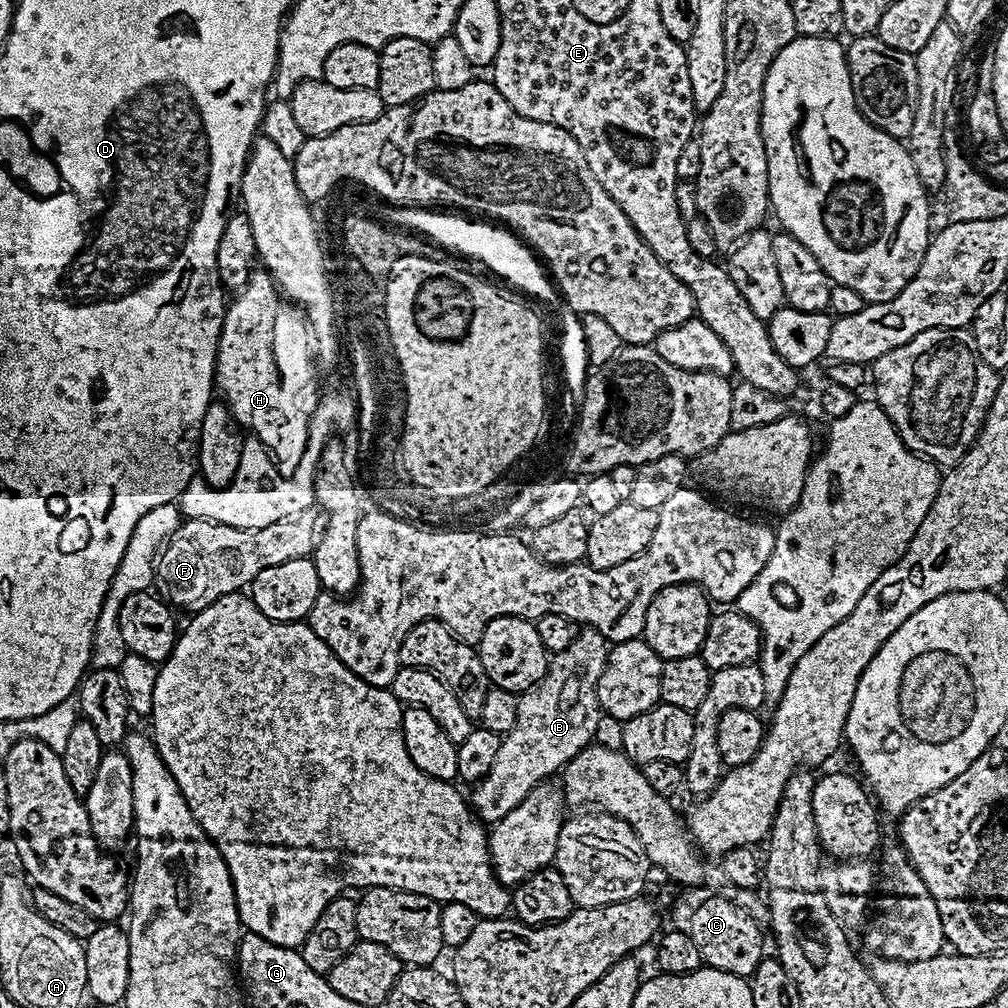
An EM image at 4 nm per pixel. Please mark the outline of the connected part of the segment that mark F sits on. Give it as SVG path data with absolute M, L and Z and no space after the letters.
M303 515L292 517L290 520L279 520L265 528L235 528L209 520L185 519L174 530L174 534L168 537L157 561L156 574L154 577L154 588L157 593L169 605L180 608L206 608L216 599L224 595L239 593L247 589L254 578L262 570L270 566L282 566L282 562L290 562L302 555L300 548L307 549L310 544L310 537L313 535L312 524Z

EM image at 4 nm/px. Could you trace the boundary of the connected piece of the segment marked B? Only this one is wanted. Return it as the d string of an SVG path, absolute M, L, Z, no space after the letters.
M584 626L566 646L566 650L555 653L548 661L546 674L538 681L533 688L526 692L519 693L518 718L514 722L514 730L503 733L498 755L494 758L494 766L481 778L475 781L476 788L470 795L470 804L475 815L485 825L491 826L500 820L514 806L534 790L534 786L545 783L554 772L559 773L565 764L569 764L583 748L589 747L595 741L595 731L598 727L598 720L602 715L600 703L598 702L598 678L602 678L602 670L608 661L609 643L598 630Z

